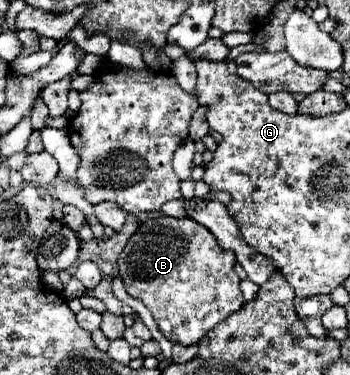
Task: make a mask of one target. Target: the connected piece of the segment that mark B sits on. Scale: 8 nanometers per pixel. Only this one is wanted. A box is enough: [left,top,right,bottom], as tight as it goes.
[118,216,242,346]

